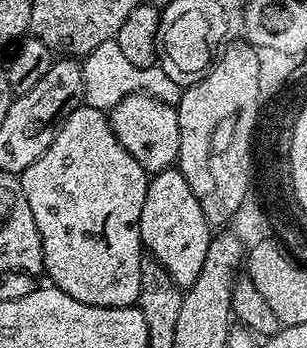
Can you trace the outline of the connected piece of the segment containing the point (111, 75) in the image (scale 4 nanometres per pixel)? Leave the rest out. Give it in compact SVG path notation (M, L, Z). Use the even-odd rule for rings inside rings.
M116 40L97 44L93 52L89 52L82 59L83 67L83 101L88 106L104 112L110 112L116 104L130 94L144 92L155 95L163 102L178 103L181 87L163 71L162 65L154 64L149 67L137 67L121 52Z

